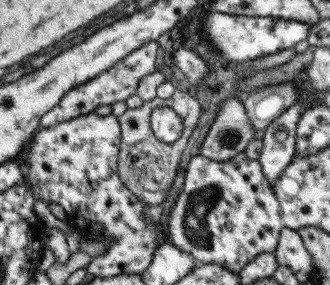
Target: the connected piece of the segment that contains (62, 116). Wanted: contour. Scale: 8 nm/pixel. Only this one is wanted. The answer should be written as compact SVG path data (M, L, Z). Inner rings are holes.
M150 41L143 44L140 48L129 52L128 56L122 58L122 61L114 63L109 70L98 74L95 78L79 86L70 88L70 90L60 98L58 105L50 108L48 112L45 112L45 114L40 117L39 130L50 128L50 126L54 126L54 124L58 124L58 122L68 122L68 120L72 120L72 118L76 118L81 114L89 113L98 105L110 106L115 102L124 102L130 95L134 95L138 82L143 77L155 71L154 63L158 43L159 41Z

